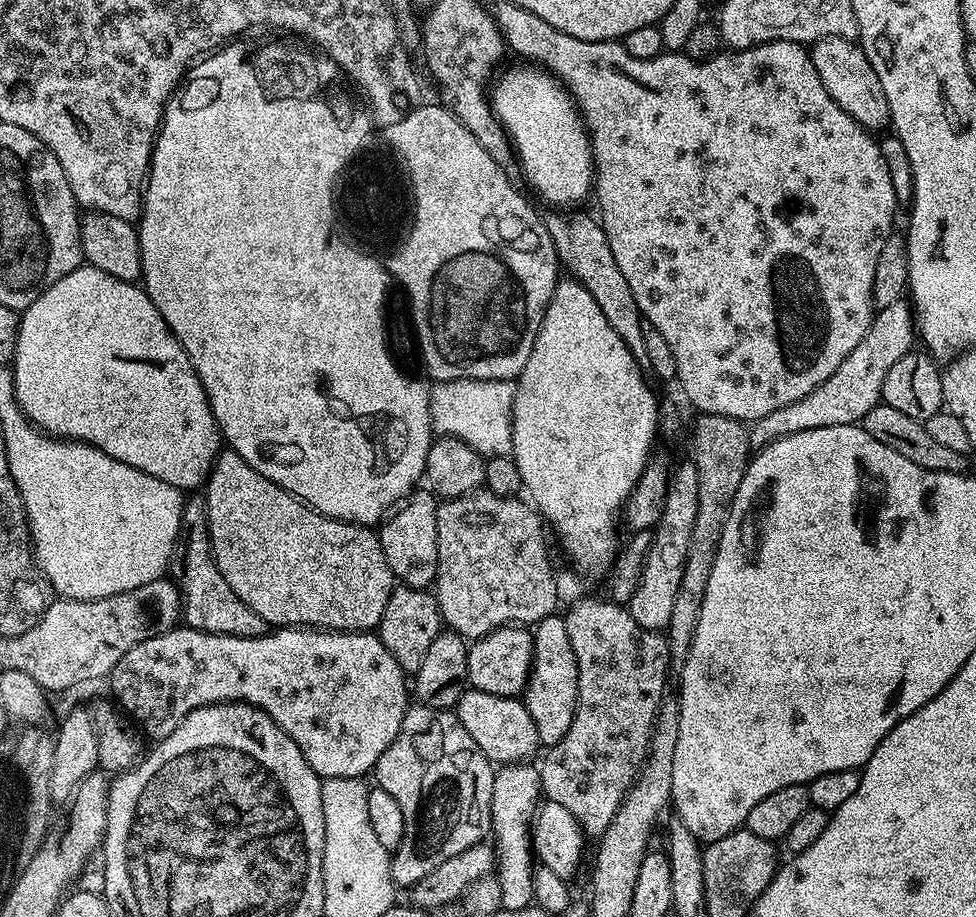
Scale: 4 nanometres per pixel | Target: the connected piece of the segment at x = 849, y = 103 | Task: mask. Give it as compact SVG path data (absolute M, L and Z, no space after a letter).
M827 36L811 45L810 51L814 70L818 70L818 78L822 78L826 94L830 94L830 98L834 98L834 102L838 102L838 106L850 114L850 118L869 130L889 127L890 106L886 102L886 90L882 90L882 82L878 82L878 74L874 74L870 58L866 58L864 49L856 40Z

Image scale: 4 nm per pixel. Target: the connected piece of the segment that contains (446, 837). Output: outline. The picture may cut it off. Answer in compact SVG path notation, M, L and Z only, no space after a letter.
M419 702L413 703L402 718L402 726L398 730L394 742L390 742L390 746L384 751L382 758L378 758L374 769L375 776L375 783L379 788L386 790L386 794L391 794L394 797L394 802L398 802L398 806L402 809L402 818L404 819L402 842L396 847L396 851L391 853L392 881L398 886L417 884L419 880L426 878L426 874L430 874L430 870L442 866L442 862L454 858L454 854L462 854L462 850L481 843L485 839L484 835L487 837L492 831L491 795L494 791L496 776L494 765L491 760L486 758L486 754L482 754L482 750L478 750L478 742L474 742L474 738L470 738L470 734L466 734L466 726L462 726L462 722L456 716L455 711L446 708L427 708L426 705Z

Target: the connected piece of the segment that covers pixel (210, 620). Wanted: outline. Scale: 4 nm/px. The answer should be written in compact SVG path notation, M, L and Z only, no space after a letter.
M192 494L187 497L180 519L180 540L183 541L182 552L184 548L184 577L178 580L183 623L199 632L238 638L254 638L269 631L270 626L262 614L254 614L254 610L250 610L250 606L246 606L246 602L242 602L242 598L238 598L238 594L226 586L226 578L222 578L214 562L212 543L208 541L208 514L204 510L203 495Z

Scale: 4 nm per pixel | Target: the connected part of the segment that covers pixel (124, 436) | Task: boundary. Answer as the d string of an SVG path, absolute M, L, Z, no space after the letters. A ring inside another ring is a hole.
M81 266L70 274L58 278L54 286L46 289L29 308L23 309L16 329L16 353L10 361L12 381L16 391L18 406L28 417L31 424L41 432L66 440L78 440L81 444L93 444L95 448L103 448L110 458L118 458L118 462L126 462L126 466L134 466L134 470L142 470L146 474L154 474L154 478L162 478L162 482L170 482L170 486L181 490L196 490L205 483L216 461L216 455L222 450L220 427L216 425L214 414L208 405L202 382L186 354L186 350L178 342L178 338L166 326L162 314L150 302L143 287L127 280L110 278L110 274L102 274L102 270L91 266Z

